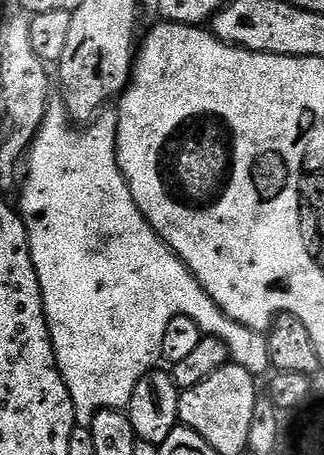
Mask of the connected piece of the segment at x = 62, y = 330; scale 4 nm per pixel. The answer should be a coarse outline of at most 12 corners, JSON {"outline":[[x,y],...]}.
{"outline":[[53,101],[18,209],[77,426],[124,410],[174,316],[246,372],[226,317],[150,228],[116,123]]}

